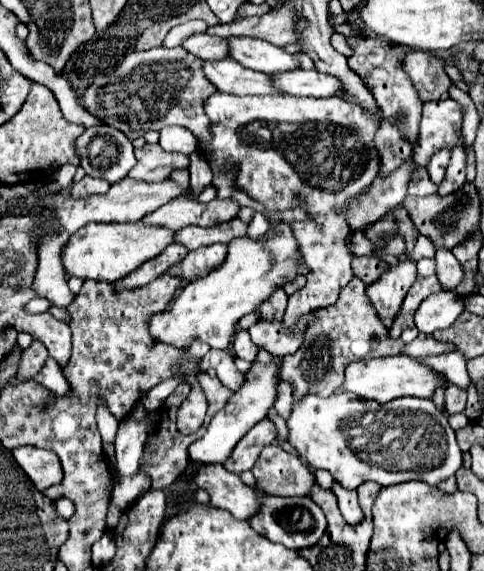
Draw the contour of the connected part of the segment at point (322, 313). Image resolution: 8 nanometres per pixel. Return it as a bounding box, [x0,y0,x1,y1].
[281,277,455,399]

